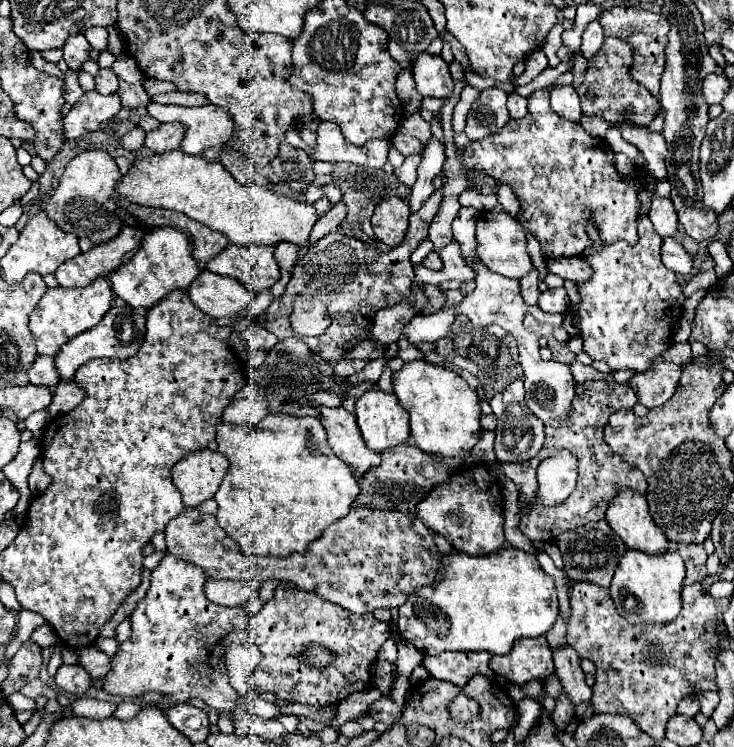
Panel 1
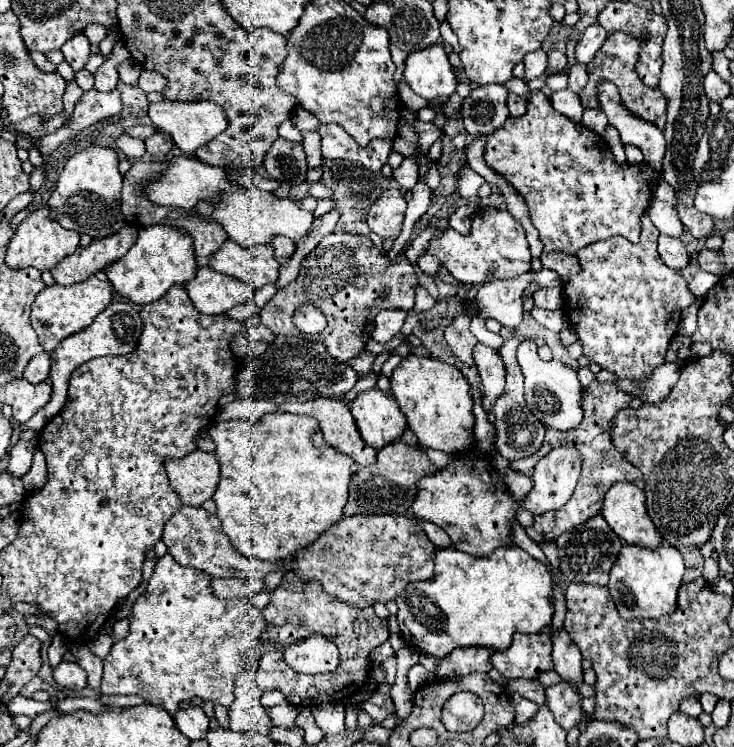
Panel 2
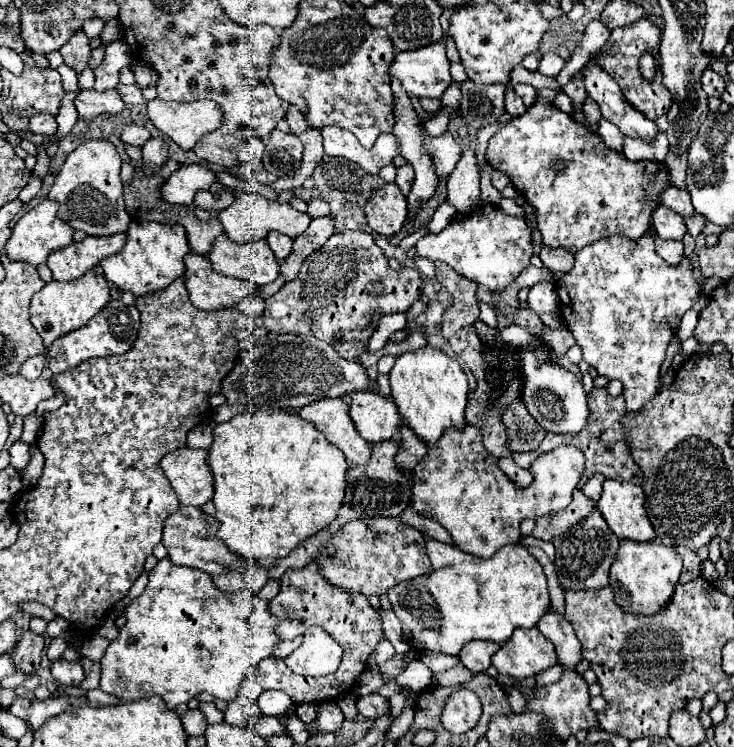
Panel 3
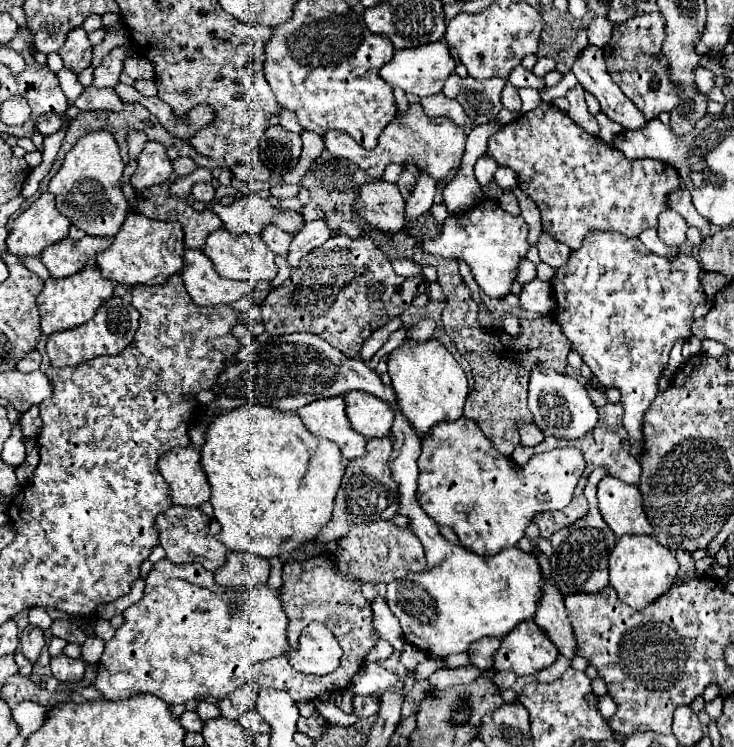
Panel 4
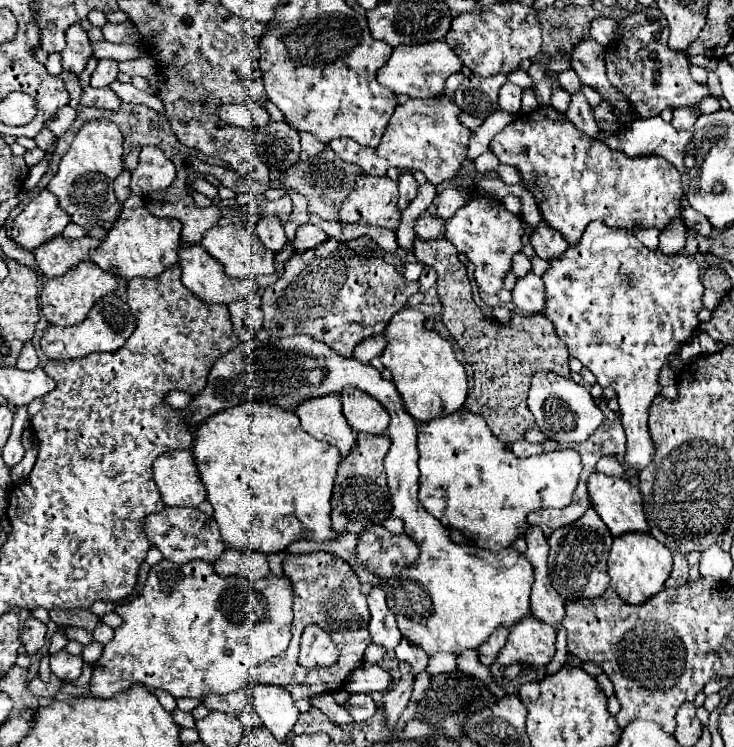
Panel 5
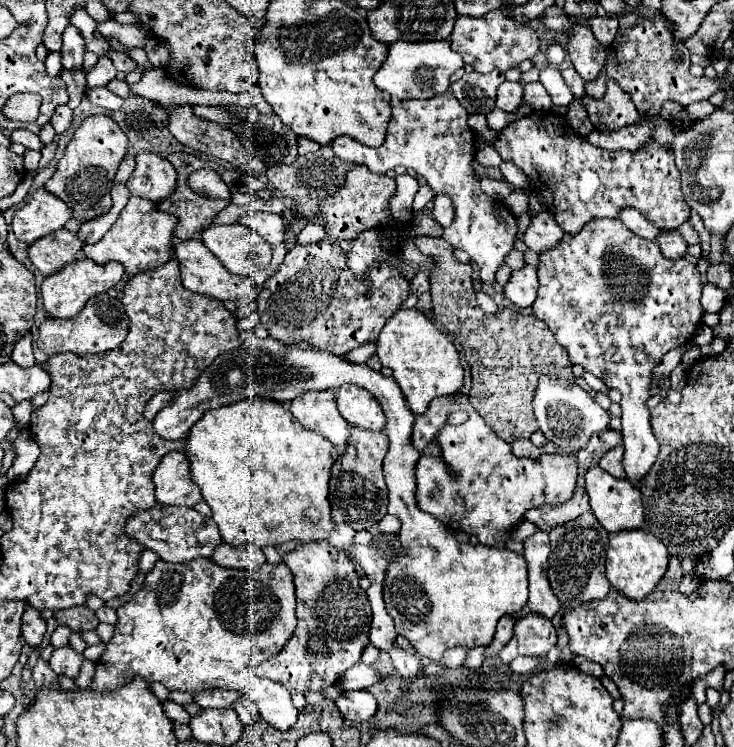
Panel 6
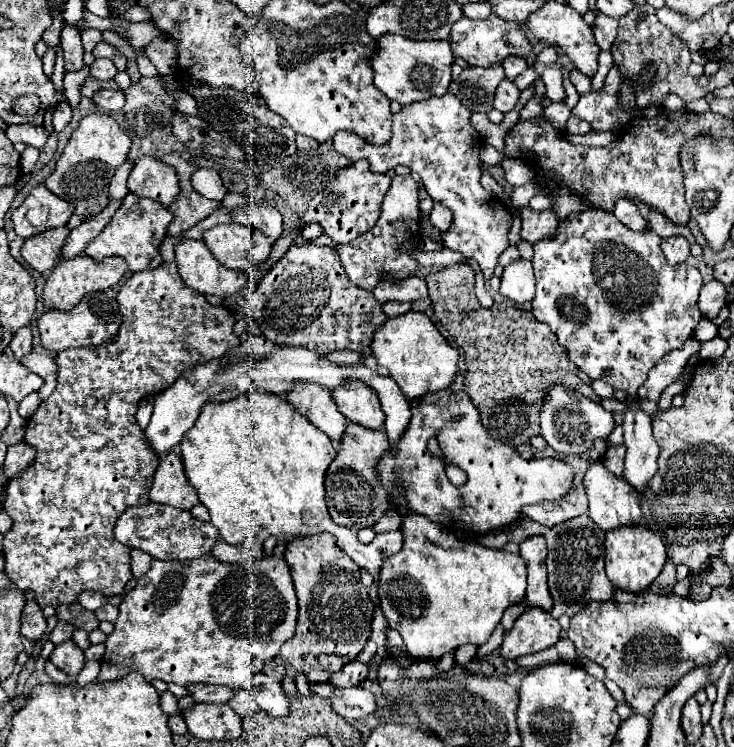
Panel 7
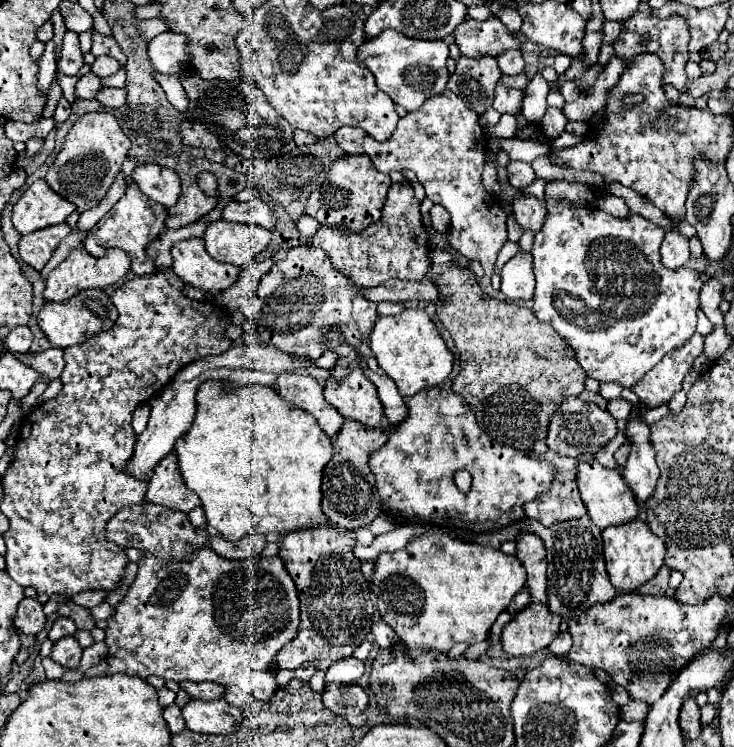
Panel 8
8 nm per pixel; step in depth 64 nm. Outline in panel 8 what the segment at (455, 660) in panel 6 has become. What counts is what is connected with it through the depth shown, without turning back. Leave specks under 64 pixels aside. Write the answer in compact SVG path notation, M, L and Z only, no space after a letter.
M484 640L484 642L480 642L480 644L472 644L472 646L468 646L468 650L464 652L464 658L476 660L476 658L480 658L486 650L488 650L488 640Z

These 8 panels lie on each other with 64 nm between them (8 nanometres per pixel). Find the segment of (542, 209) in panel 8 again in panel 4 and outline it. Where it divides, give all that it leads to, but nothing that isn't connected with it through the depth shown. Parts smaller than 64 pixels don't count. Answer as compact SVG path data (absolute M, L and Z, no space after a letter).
M542 232L540 240L538 240L538 250L540 250L542 262L546 262L552 268L562 268L568 262L568 256L570 256L570 248L552 240L548 236L548 232Z

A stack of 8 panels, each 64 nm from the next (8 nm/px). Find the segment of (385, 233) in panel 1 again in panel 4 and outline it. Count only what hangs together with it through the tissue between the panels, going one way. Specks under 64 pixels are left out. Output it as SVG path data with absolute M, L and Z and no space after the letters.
M378 180L364 184L358 196L358 214L382 232L400 232L406 224L404 220L405 201L396 184Z

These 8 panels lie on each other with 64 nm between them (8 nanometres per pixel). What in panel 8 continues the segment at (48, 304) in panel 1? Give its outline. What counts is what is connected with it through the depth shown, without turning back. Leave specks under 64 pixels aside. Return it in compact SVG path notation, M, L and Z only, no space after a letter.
M114 248L104 258L92 258L84 250L72 250L70 256L48 274L44 300L46 302L68 302L80 290L86 290L86 288L108 288L108 286L116 284L128 270L130 270L130 256L126 252L122 252L122 250Z

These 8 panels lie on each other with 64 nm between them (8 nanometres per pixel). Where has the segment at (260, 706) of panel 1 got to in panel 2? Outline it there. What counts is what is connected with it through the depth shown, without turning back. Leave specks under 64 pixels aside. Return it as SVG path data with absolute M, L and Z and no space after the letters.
M284 702L284 704L276 704L272 708L266 708L266 714L270 716L270 720L276 724L276 726L288 726L292 730L298 730L298 726L294 724L294 718L298 714L298 710L290 704L290 702Z

